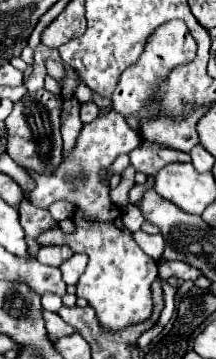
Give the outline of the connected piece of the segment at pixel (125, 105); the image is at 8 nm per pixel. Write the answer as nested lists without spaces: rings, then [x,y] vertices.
[[[171,20],[163,26],[159,26],[147,40],[145,52],[141,54],[141,58],[137,60],[137,64],[133,64],[131,68],[127,68],[121,74],[119,86],[113,92],[113,108],[123,114],[129,116],[133,112],[137,112],[137,108],[143,108],[149,102],[149,96],[155,92],[153,88],[157,88],[157,84],[161,84],[165,80],[165,76],[179,64],[185,64],[189,60],[195,58],[195,50],[197,44],[191,38],[187,26],[181,20]]]

